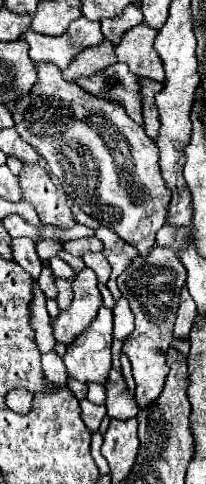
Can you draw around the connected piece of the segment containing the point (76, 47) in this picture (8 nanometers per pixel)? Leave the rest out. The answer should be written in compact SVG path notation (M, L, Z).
M84 17L70 23L68 33L58 37L46 37L32 29L24 31L22 37L30 45L30 59L40 61L52 61L60 69L70 65L70 61L86 47L102 43L104 35L100 31L100 21L86 21Z

